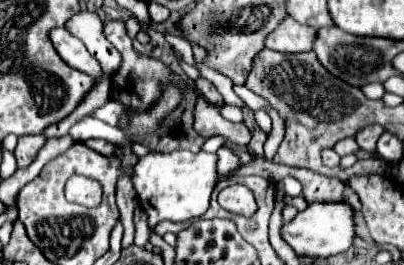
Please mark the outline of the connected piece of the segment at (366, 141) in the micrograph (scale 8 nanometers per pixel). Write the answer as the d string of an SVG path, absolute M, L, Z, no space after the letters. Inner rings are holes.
M373 124L373 126L367 126L367 128L363 128L359 134L357 134L357 144L361 146L361 150L367 150L367 152L375 152L375 144L377 144L377 140L379 140L379 136L385 132L385 128L383 126L377 126L377 124Z

